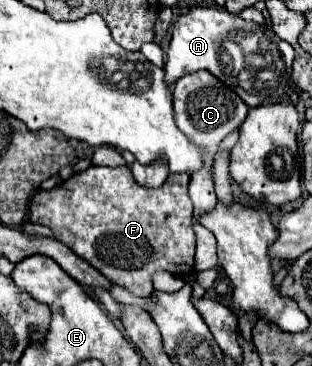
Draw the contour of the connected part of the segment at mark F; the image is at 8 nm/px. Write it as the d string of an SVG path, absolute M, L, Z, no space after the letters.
M90 166L84 172L74 174L70 180L62 182L52 190L38 190L30 198L30 222L48 226L54 236L64 242L74 254L84 258L96 270L100 270L108 280L126 288L128 292L148 298L152 294L152 274L158 270L172 272L186 278L194 270L194 228L192 228L192 200L188 196L190 174L170 174L168 180L156 188L148 190L140 186L128 166L106 168Z

